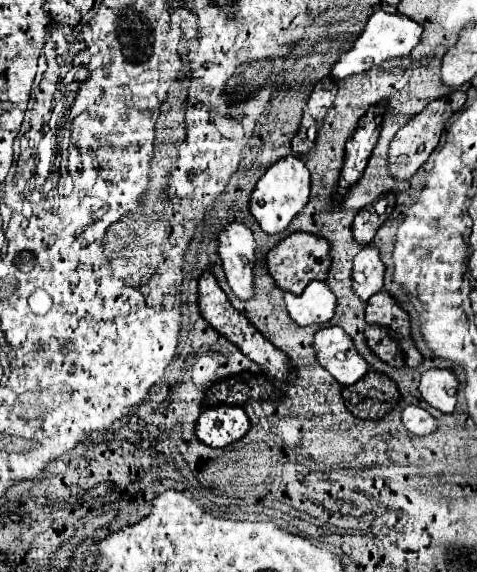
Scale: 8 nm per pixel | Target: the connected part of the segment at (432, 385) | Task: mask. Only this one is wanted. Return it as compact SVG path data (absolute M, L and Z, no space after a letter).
M428 369L422 373L418 391L422 399L440 413L452 413L456 407L456 375L448 369Z

